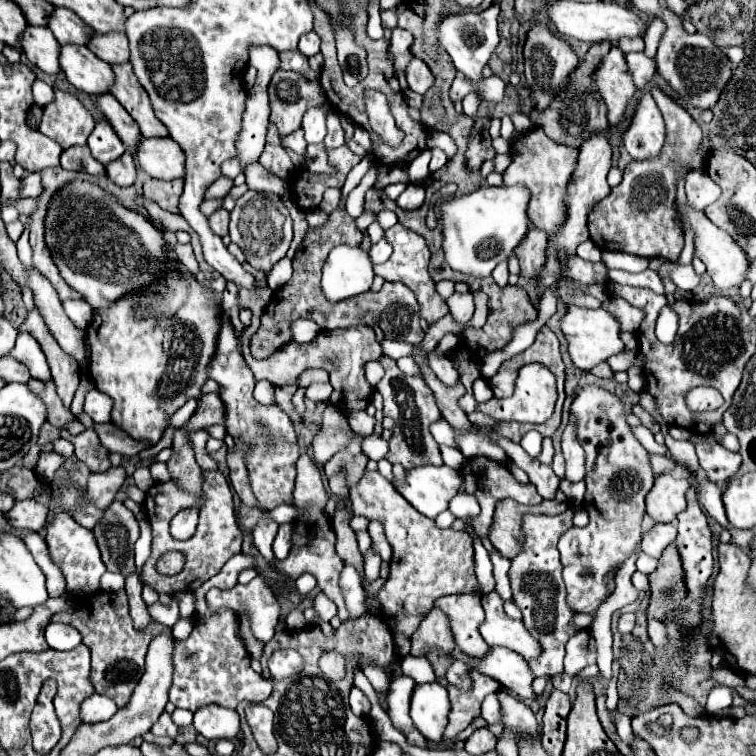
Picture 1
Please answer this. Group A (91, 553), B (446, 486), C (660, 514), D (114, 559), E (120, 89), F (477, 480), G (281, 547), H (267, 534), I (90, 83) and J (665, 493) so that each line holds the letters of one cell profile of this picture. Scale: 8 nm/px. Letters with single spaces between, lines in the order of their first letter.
A
B
C J
D
E
F
G
H
I

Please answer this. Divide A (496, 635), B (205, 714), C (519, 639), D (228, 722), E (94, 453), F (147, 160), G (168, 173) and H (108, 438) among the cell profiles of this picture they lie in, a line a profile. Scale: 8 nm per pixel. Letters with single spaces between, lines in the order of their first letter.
A C
B D
E
F G
H

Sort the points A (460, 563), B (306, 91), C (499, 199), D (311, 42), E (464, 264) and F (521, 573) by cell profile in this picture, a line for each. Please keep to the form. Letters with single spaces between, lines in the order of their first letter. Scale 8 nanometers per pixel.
A
B
C E
D
F

